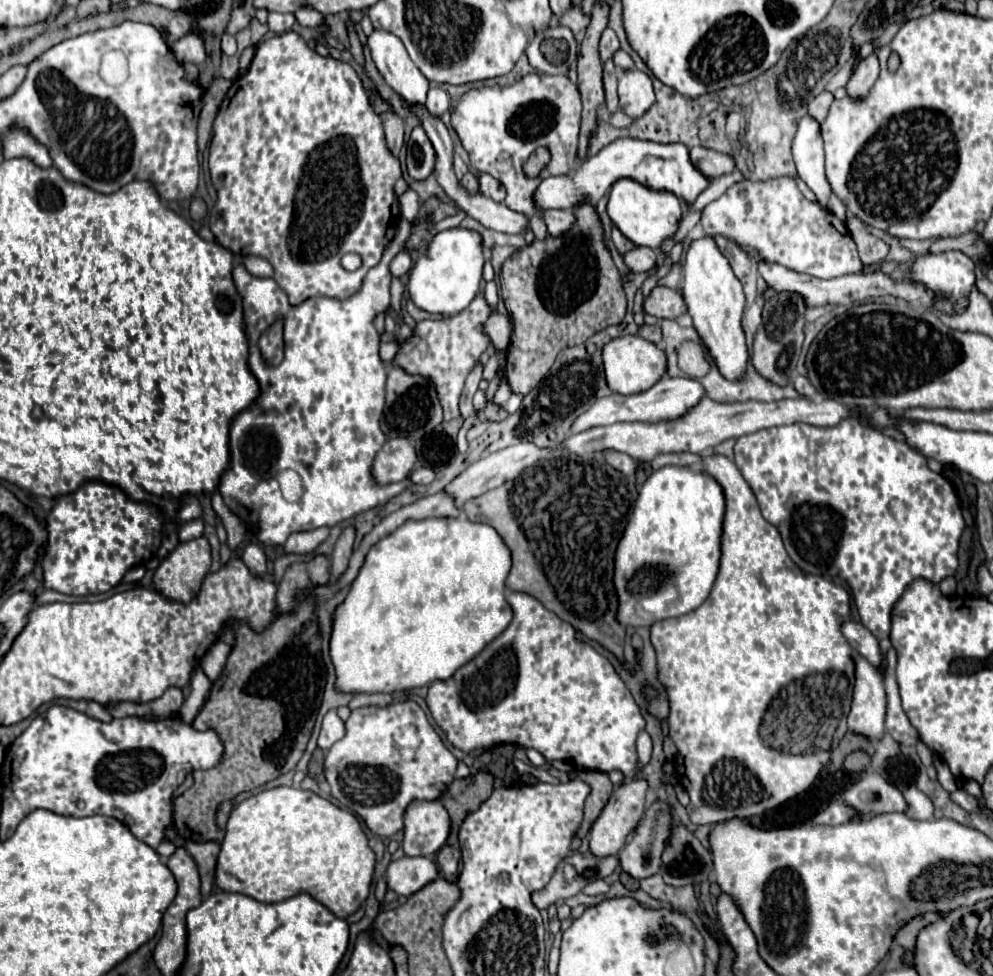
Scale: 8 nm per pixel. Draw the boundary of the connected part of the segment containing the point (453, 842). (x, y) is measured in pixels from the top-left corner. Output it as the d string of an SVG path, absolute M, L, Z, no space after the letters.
M478 773L474 777L462 779L462 781L452 781L452 785L448 787L448 793L444 793L444 797L440 797L442 805L446 807L446 811L450 813L450 821L452 821L452 833L448 837L448 845L450 847L460 847L458 845L458 831L464 823L464 819L476 811L494 791L494 779L490 773Z

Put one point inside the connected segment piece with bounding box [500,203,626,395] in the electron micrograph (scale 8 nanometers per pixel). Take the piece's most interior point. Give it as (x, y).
(560, 291)

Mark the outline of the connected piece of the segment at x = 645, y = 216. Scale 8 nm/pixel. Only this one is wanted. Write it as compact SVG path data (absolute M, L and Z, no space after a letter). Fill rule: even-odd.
M620 179L616 185L612 185L610 197L608 197L608 215L614 221L614 225L636 245L636 247L650 247L660 249L662 243L676 235L678 223L682 219L680 201L672 197L672 193L660 193L652 191L632 179Z

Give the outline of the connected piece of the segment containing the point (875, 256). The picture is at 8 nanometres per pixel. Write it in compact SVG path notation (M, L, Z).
M850 217L846 227L858 245L858 253L860 253L860 259L864 265L876 265L876 263L884 261L884 257L888 255L888 245L884 241L876 239L874 235L866 233L864 223L860 219Z

